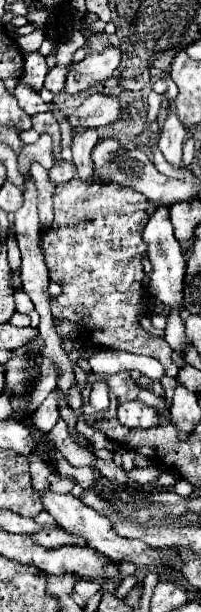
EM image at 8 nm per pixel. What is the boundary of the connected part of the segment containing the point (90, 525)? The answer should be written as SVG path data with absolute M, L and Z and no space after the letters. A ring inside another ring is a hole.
M43 491L41 493L41 501L43 501L43 507L45 507L45 511L65 529L65 531L69 531L69 533L73 533L73 535L81 535L87 543L89 543L89 547L91 549L95 549L95 551L99 551L99 553L103 553L105 557L109 557L109 559L113 559L115 563L135 563L137 567L153 567L153 569L157 569L157 571L167 571L167 561L163 559L163 551L161 549L151 549L149 545L145 545L145 543L141 543L141 541L137 541L137 539L125 539L125 537L119 537L115 531L113 531L113 527L111 527L111 523L109 523L109 519L107 517L103 517L101 513L97 513L97 511L93 511L91 507L87 507L87 505L83 505L77 497L73 497L71 493L53 493L53 491Z

